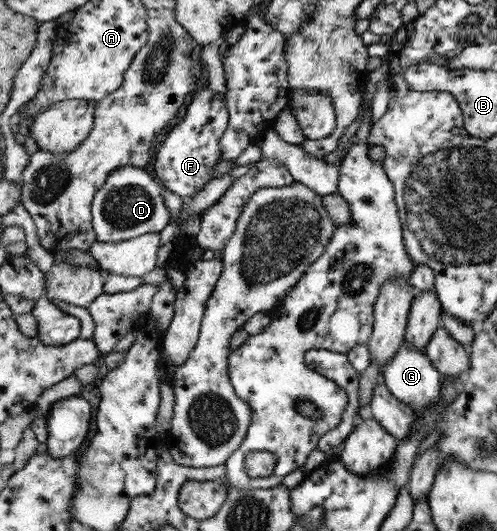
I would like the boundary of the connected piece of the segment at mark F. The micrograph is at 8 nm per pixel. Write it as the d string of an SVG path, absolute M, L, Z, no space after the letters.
M204 84L196 90L186 115L183 122L166 134L163 145L156 150L155 161L150 168L166 189L183 199L191 199L215 177L212 173L216 164L222 160L219 142L228 127L229 112L225 100L221 101L220 96Z

